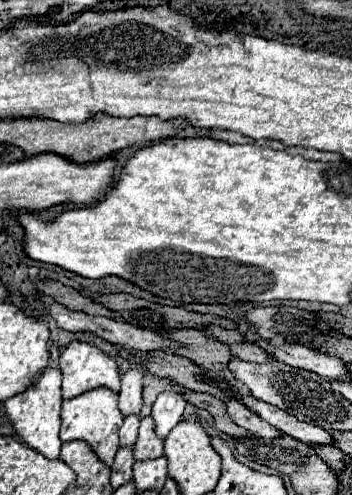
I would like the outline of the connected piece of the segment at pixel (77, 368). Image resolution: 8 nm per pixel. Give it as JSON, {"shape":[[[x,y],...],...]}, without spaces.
{"shape":[[[72,341],[60,353],[62,371],[62,399],[72,399],[84,391],[106,387],[114,393],[120,391],[120,375],[116,361],[104,355],[90,343]]]}

